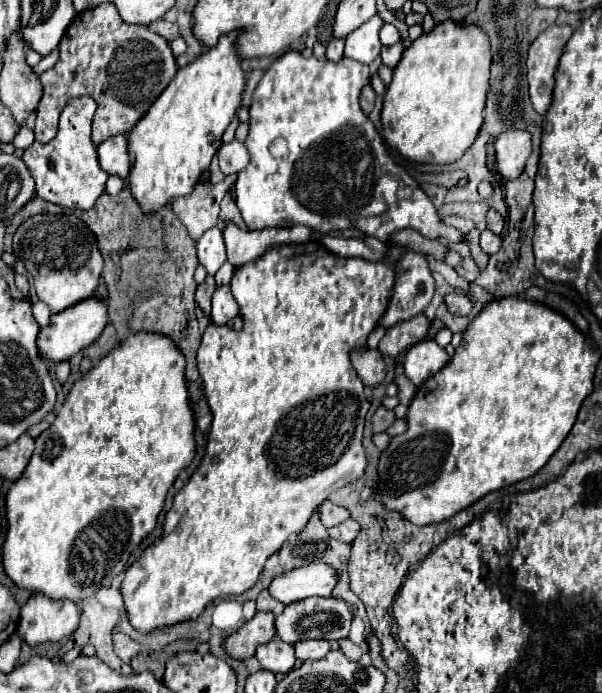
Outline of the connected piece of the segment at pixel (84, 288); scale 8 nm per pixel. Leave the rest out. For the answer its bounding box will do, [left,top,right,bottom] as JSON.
[14,215,102,313]

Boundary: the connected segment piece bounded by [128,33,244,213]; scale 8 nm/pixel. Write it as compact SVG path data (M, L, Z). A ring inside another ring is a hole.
M234 33L222 35L216 47L178 69L170 87L158 97L158 103L150 107L128 135L128 189L144 213L156 213L174 199L190 195L190 189L208 171L212 157L220 149L220 137L236 117L242 91L244 71L242 59L234 53Z

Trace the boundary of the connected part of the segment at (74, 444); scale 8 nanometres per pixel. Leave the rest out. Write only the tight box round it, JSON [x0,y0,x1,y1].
[2,333,196,601]

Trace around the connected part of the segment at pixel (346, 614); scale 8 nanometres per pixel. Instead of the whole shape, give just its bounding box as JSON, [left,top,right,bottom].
[276,597,352,643]

